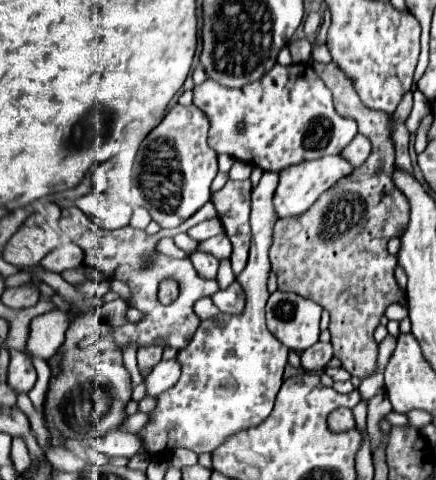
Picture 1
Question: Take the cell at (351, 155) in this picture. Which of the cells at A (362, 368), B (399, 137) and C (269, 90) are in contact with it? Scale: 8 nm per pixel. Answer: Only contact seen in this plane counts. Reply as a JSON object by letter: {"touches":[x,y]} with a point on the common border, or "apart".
{"A":{"touches":[370,148]},"B":"apart","C":{"touches":[348,144]}}

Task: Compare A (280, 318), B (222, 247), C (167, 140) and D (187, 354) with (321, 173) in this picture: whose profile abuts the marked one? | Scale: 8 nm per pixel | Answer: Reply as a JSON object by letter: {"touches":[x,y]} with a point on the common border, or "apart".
{"A":"apart","B":"apart","C":"apart","D":{"touches":[273,195]}}

